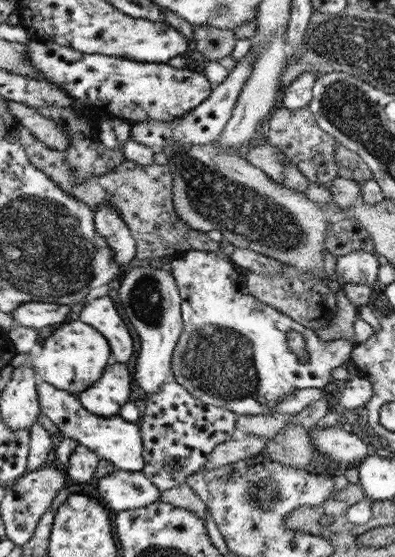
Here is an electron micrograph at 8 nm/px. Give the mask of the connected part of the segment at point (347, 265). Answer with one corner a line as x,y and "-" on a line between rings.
357,251
349,253
338,259
336,273
340,277
339,282
367,283
372,286
378,279
378,257
374,252

